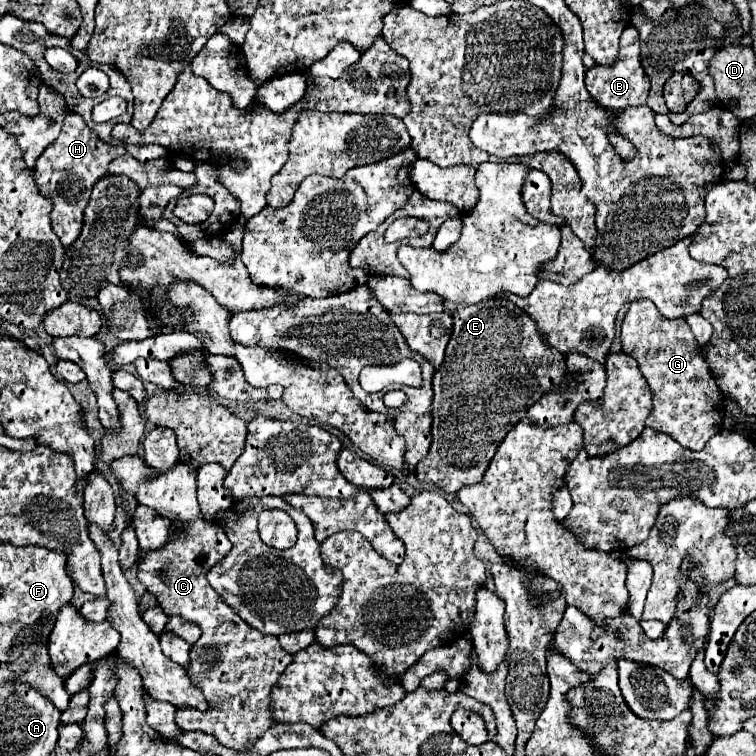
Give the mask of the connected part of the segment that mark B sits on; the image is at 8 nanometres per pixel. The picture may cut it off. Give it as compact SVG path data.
M628 26L620 38L620 56L614 66L594 66L586 70L586 90L590 92L596 106L610 110L614 114L624 112L630 106L644 106L650 90L648 76L640 64L640 38L634 26Z

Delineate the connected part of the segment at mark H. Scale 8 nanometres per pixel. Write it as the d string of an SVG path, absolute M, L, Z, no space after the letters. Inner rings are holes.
M68 112L64 118L64 128L56 142L46 148L46 152L36 160L34 176L40 194L52 202L52 230L58 234L64 248L68 248L82 230L82 214L88 204L92 186L96 180L108 174L108 164L124 156L124 146L110 146L106 144L94 130L88 130L84 118L76 112Z

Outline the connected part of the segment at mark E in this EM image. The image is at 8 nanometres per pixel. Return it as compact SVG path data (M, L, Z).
M488 298L476 306L458 308L454 314L454 332L446 348L446 358L434 374L434 400L430 408L432 446L428 458L420 460L416 478L426 484L432 482L448 494L456 494L462 486L480 482L504 436L526 416L528 408L536 400L540 400L554 386L562 386L564 378L564 354L550 348L542 336L538 336L536 324L528 318L528 314L518 310L512 302Z

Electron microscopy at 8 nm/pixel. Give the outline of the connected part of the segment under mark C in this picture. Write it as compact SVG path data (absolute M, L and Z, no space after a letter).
M204 520L172 522L170 540L162 550L146 554L138 562L138 580L158 598L168 616L179 615L202 628L200 642L192 646L192 660L186 668L188 676L210 702L210 710L176 710L176 724L182 730L200 730L218 738L220 744L234 750L250 748L268 726L274 724L270 714L270 688L292 662L292 654L284 652L278 638L264 636L248 626L222 598L208 586L208 570L220 562L232 542L220 526Z

